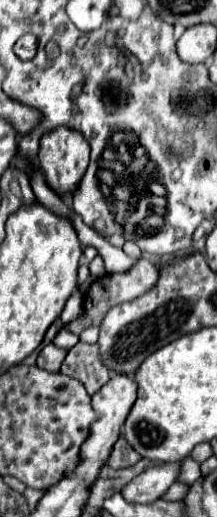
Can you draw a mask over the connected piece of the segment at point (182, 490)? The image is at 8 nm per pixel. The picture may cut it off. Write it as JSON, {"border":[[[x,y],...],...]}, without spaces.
{"border":[[[175,482],[169,490],[167,490],[167,494],[163,496],[163,498],[167,498],[167,500],[183,500],[183,496],[189,492],[189,484],[185,484],[185,482]]]}

